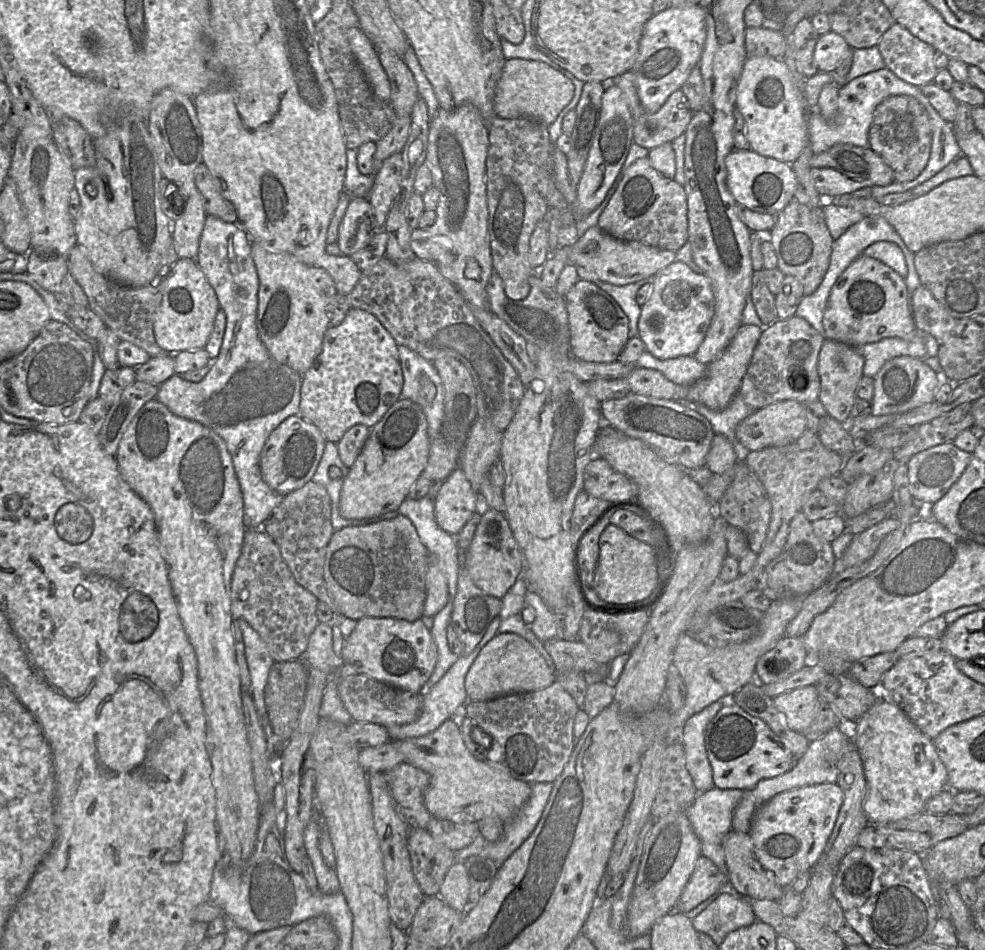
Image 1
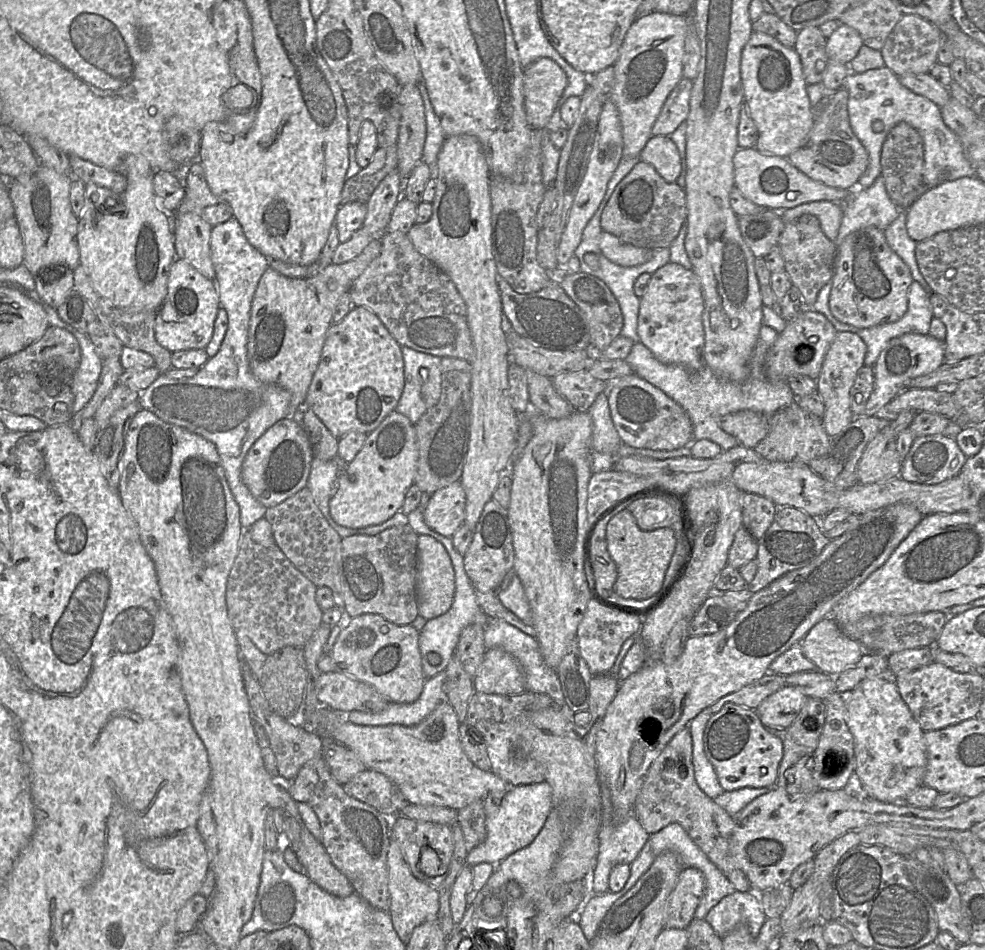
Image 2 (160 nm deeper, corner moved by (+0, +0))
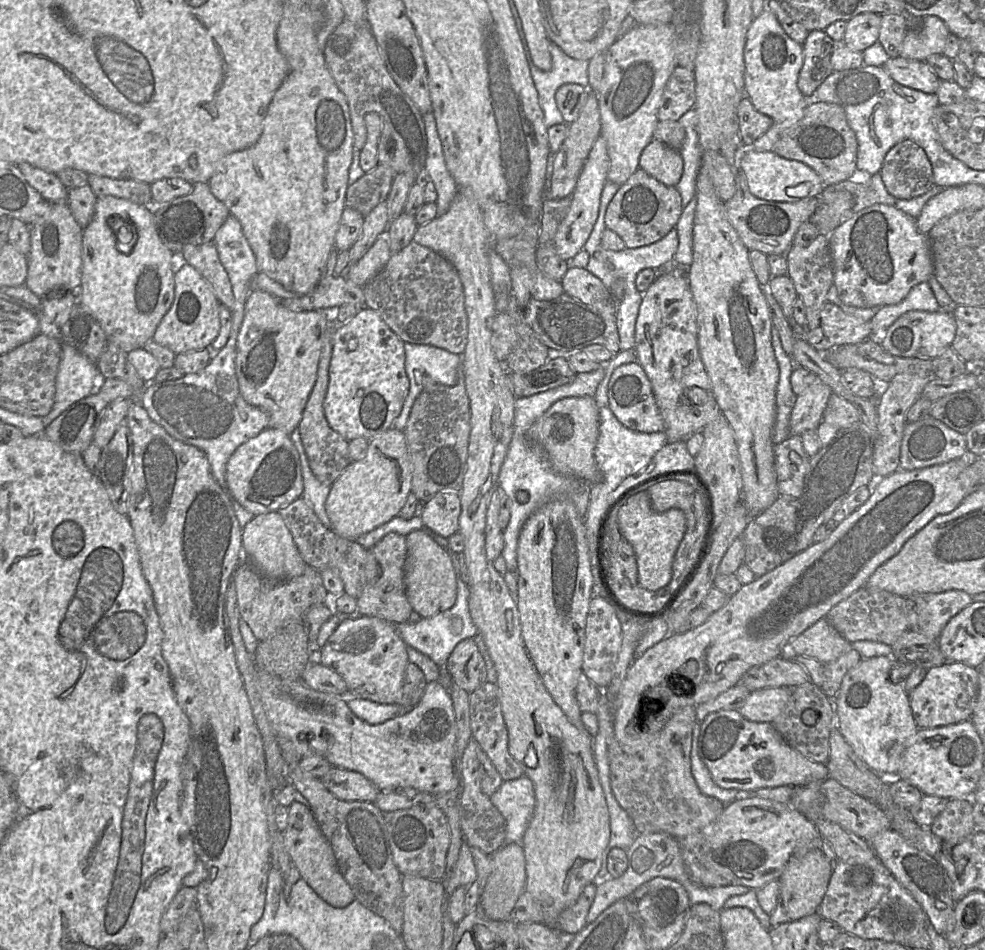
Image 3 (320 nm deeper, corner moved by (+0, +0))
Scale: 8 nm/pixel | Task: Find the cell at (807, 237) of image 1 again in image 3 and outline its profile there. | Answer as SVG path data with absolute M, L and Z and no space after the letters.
M818 234L807 247L792 245L785 254L787 275L792 280L795 291L804 303L807 329L814 329L819 323L819 313L827 301L827 293L833 284L833 261L829 246L829 237Z

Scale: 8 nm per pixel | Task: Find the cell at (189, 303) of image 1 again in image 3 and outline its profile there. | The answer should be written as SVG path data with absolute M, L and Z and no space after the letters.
M185 264L174 274L174 299L157 326L153 340L176 355L203 350L211 345L220 331L220 301L211 285L191 265Z

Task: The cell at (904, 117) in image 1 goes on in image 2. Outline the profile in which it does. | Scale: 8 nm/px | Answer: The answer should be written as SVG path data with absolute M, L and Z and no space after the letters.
M906 122L898 123L889 131L882 146L881 175L889 197L900 209L908 209L932 188L923 182L923 169L924 142L921 134Z

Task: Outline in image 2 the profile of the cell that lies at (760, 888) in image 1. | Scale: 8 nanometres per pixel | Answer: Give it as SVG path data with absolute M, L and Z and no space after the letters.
M687 726L674 735L652 762L636 797L632 814L648 834L656 833L671 823L679 823L736 890L751 891L752 886L747 875L730 854L734 819L698 786L694 776L692 747L691 731Z

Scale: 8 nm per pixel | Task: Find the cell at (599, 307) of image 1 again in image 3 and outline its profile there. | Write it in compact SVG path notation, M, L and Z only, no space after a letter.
M569 267L560 282L567 295L602 314L616 315L617 303L610 290L586 268Z

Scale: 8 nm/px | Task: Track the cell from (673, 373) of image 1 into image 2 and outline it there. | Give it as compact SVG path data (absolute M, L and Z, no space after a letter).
M762 325L749 361L750 374L743 382L721 378L708 366L699 371L692 371L681 365L663 364L640 342L634 343L624 361L636 375L660 389L686 412L693 426L693 441L707 439L726 451L740 444L736 438L720 428L718 420L721 416L739 411L753 411L771 417L778 410L795 402L787 380L771 381L765 373L767 351L775 343L778 335L773 328Z

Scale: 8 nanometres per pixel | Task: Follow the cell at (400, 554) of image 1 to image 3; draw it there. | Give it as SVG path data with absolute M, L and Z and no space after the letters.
M388 533L369 550L381 566L380 578L366 586L357 601L359 615L373 616L384 619L392 624L404 623L409 620L412 607L407 599L404 583L404 566L407 556L406 536Z

